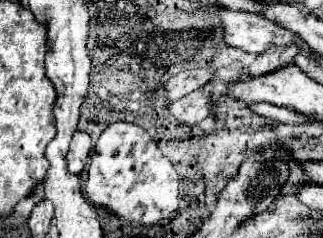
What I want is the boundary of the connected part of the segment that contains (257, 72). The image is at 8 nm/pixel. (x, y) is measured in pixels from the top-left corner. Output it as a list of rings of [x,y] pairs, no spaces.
[[[269,46],[269,50],[265,50],[265,54],[259,54],[255,58],[255,62],[249,66],[249,70],[253,70],[253,76],[261,76],[277,70],[279,66],[291,64],[293,54],[297,54],[297,46]]]

